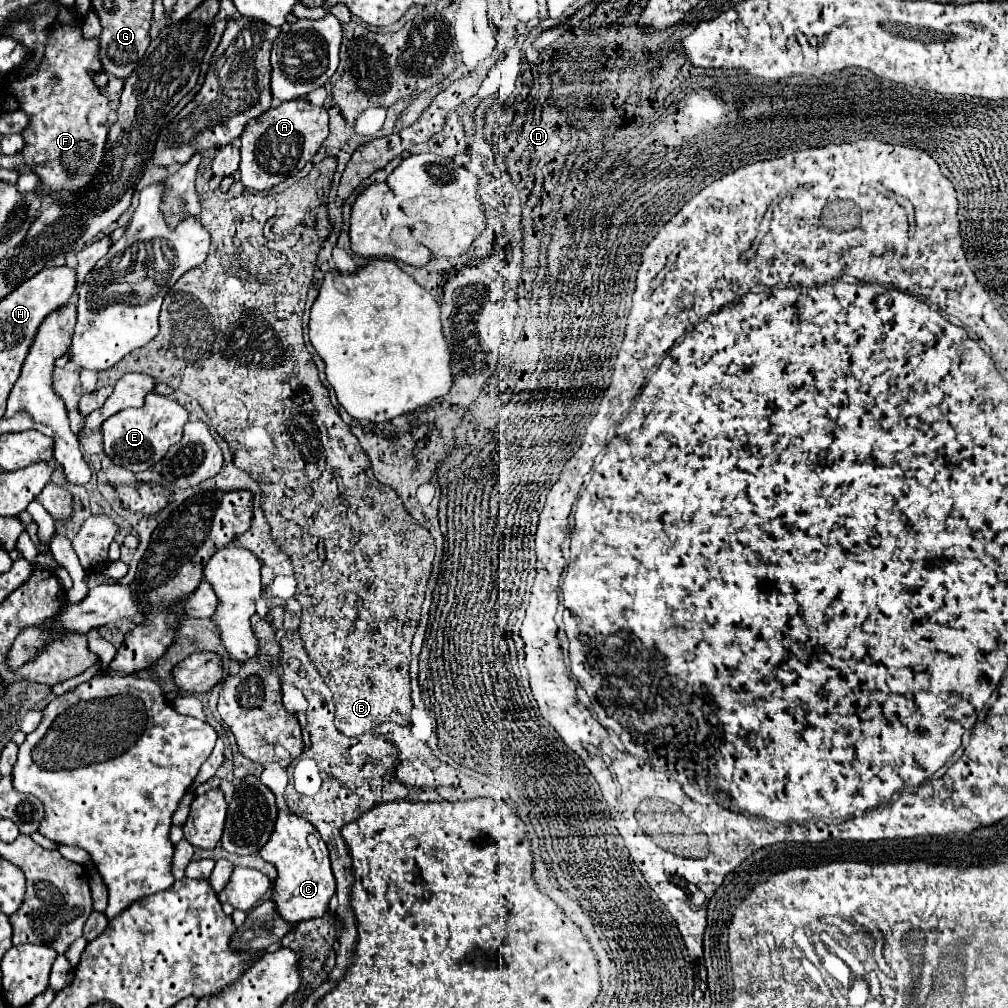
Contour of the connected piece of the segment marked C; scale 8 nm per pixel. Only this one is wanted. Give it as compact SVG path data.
M289 810L279 812L275 830L269 842L261 848L261 858L271 862L279 872L271 890L271 900L275 904L275 912L285 922L299 924L301 920L319 918L327 912L329 900L335 894L335 878L331 872L327 846L311 822Z

